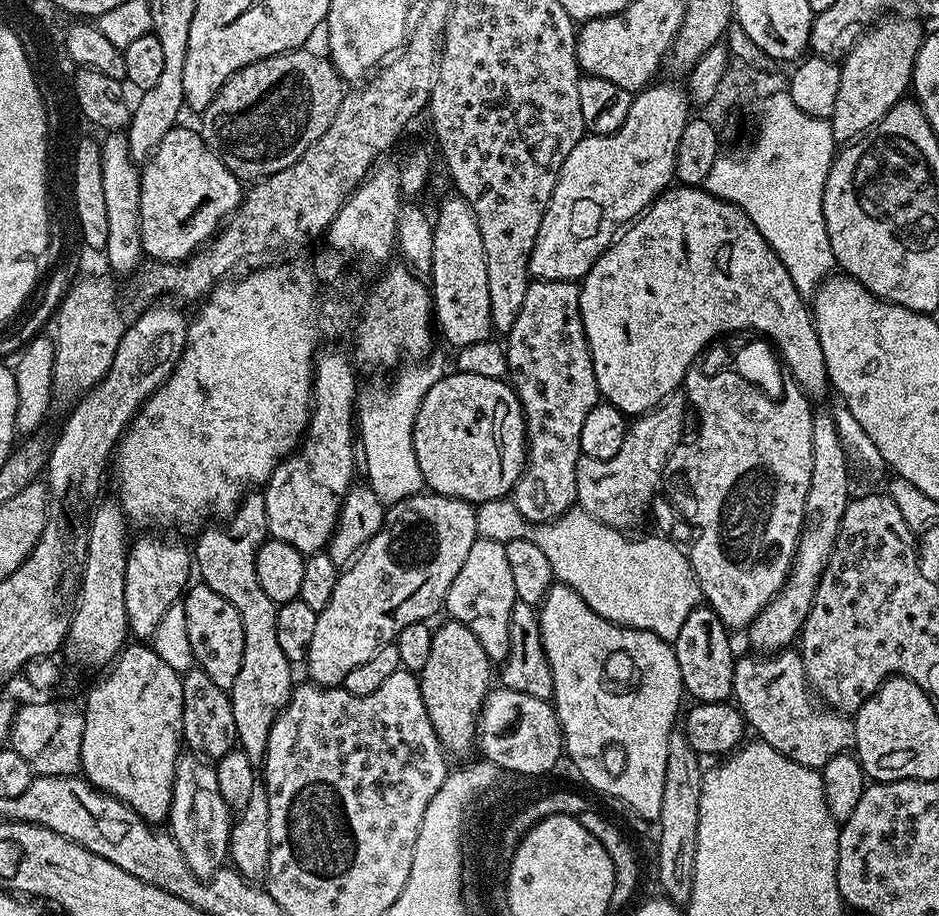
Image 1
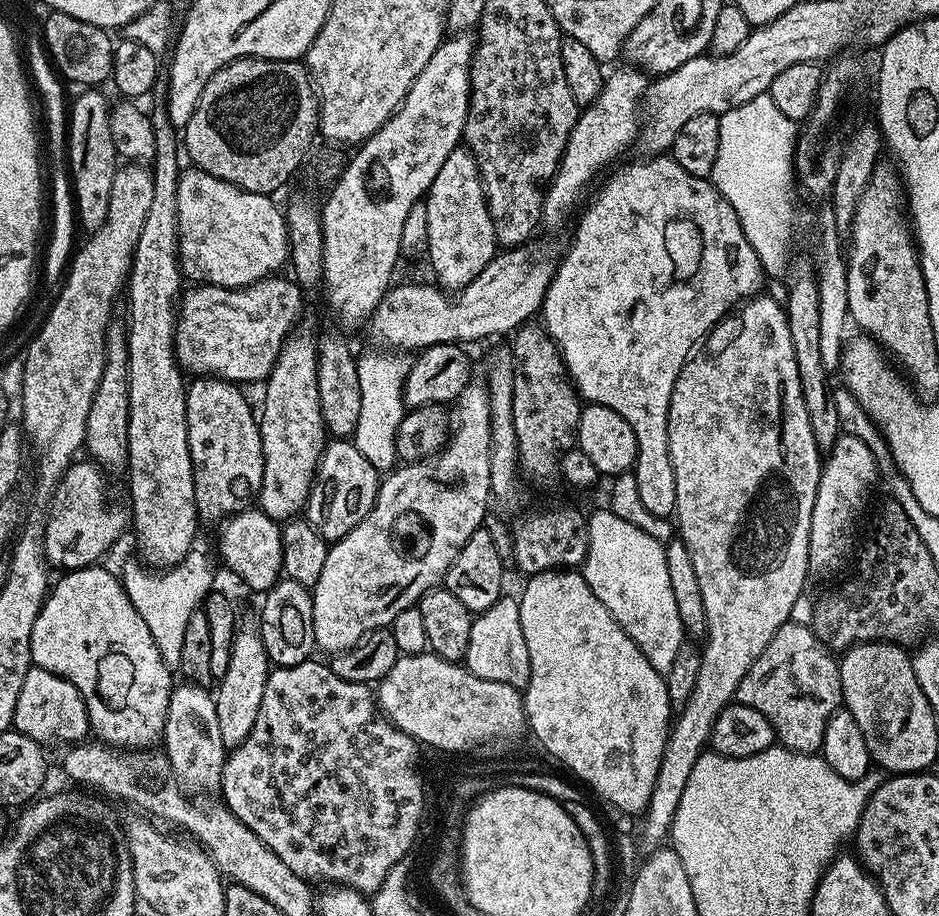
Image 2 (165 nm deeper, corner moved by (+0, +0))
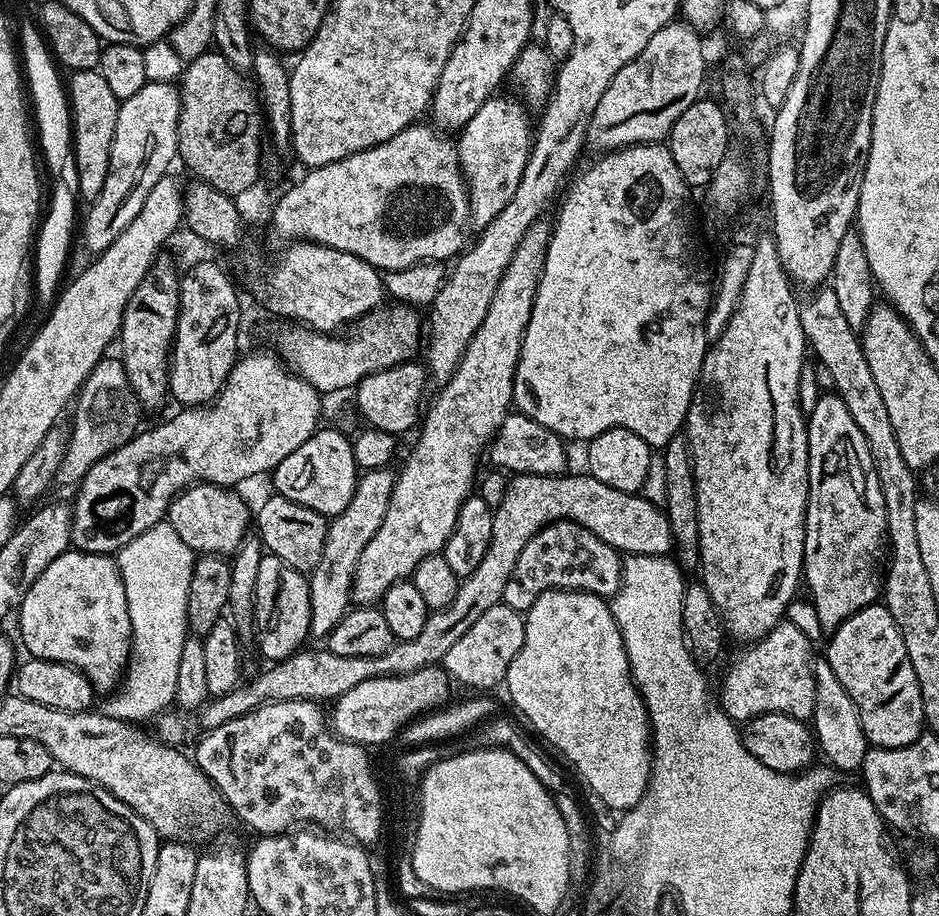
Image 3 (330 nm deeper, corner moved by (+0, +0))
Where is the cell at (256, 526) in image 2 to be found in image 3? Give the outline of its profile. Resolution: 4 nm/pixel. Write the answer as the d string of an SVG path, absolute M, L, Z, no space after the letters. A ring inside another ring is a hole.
M197 482L172 499L166 523L174 526L178 538L182 538L182 542L186 542L193 552L231 557L240 549L241 542L250 532L250 508L248 512L243 498L232 492L235 491L218 484Z

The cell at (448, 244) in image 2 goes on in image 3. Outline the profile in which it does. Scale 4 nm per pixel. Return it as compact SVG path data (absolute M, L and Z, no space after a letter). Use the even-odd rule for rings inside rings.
M494 94L490 97L482 110L478 110L478 114L474 114L474 118L470 118L470 122L466 122L466 126L459 129L460 140L458 139L456 144L456 152L460 156L460 170L464 173L464 183L468 186L468 215L471 223L477 224L477 229L480 230L494 222L494 218L502 214L506 202L514 198L514 190L518 190L518 182L522 182L522 170L526 170L534 139L533 125L528 125L529 109L519 99L511 100L508 96L500 95Z

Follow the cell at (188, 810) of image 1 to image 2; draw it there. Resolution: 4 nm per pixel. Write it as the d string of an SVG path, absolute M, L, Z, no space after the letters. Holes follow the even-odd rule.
M187 682L177 683L173 687L170 706L166 710L162 751L185 792L212 794L219 789L224 773L226 749L218 727L216 698L207 687Z

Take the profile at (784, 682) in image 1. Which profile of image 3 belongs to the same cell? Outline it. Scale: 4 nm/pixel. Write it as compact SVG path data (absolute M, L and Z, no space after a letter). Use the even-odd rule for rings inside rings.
M781 622L748 648L728 668L720 684L719 707L733 722L747 722L763 712L781 712L805 722L814 714L816 675L812 672L812 644L796 624Z

